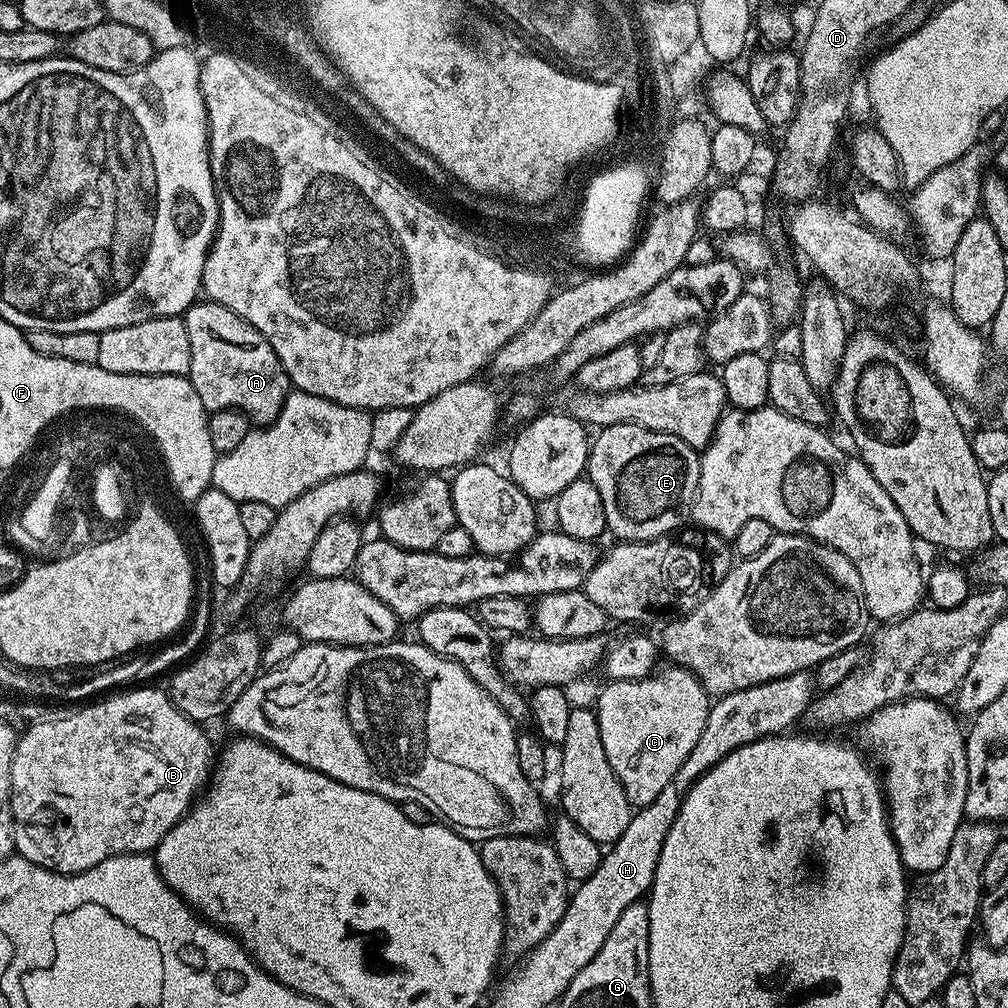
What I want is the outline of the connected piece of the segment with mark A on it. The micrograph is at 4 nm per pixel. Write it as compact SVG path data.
M194 303L183 313L182 319L186 326L186 334L190 334L190 370L187 377L191 380L198 398L202 398L204 409L211 414L233 408L244 412L256 426L275 422L286 402L290 385L286 370L282 370L282 362L278 362L278 354L274 354L270 342L266 342L266 338L262 338L262 334L258 334L254 326L238 318L238 314L226 310L226 306L221 304Z

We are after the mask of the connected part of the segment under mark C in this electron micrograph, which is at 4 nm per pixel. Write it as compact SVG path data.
M661 667L655 674L641 680L614 680L605 683L605 688L594 703L598 730L602 734L602 750L606 750L606 758L618 782L622 782L622 790L626 790L626 798L632 803L633 809L644 808L654 802L658 794L662 794L666 782L670 782L670 778L678 774L678 766L682 766L690 750L694 750L694 745L702 734L702 726L706 726L710 707L708 691L688 669L667 667Z

